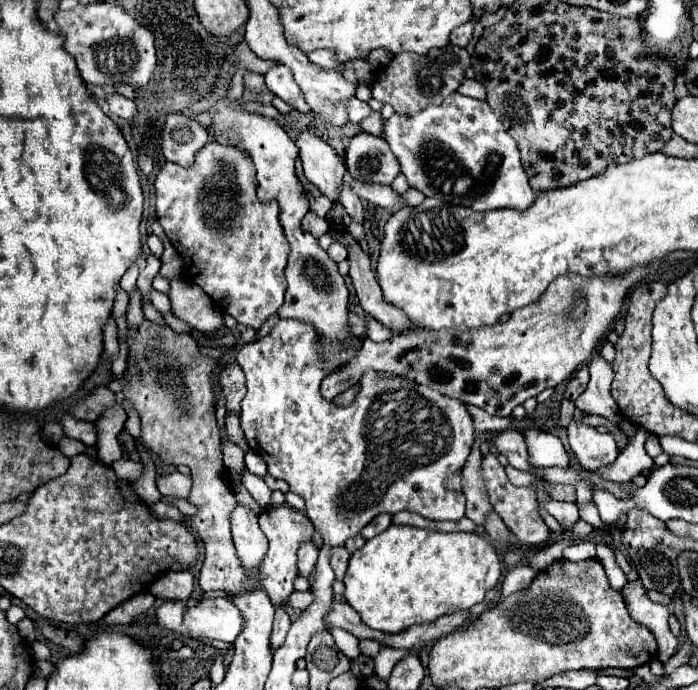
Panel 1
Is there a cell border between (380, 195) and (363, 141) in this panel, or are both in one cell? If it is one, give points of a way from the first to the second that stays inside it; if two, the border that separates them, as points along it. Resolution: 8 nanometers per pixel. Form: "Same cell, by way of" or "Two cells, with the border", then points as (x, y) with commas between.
Two cells, with the border (347, 174), (349, 174), (352, 178), (359, 180), (360, 182), (391, 185)

